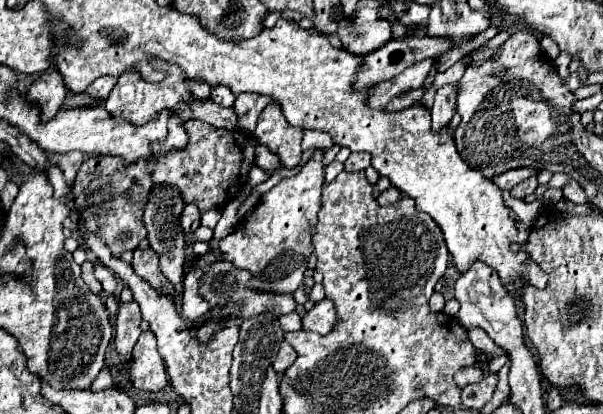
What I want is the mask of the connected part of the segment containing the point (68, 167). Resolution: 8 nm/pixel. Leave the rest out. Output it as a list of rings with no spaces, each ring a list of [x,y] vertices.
[[[82,152],[52,154],[52,156],[50,156],[50,160],[52,160],[52,162],[56,162],[56,164],[60,164],[62,172],[64,172],[64,178],[68,180],[68,184],[72,184],[72,182],[74,182],[74,178],[76,178],[78,168],[80,168],[80,166],[82,166],[82,162],[84,162],[84,154],[82,154]]]

